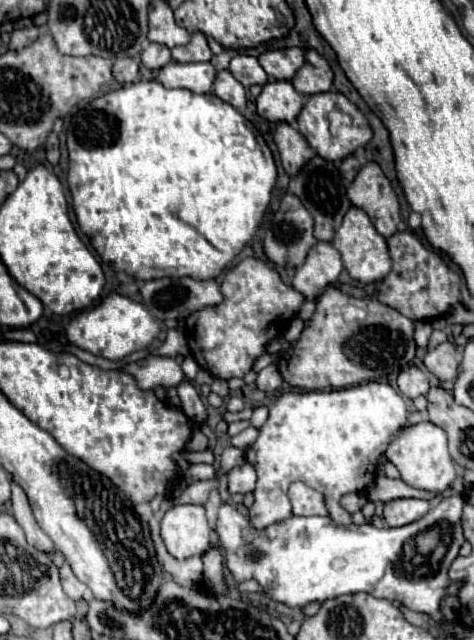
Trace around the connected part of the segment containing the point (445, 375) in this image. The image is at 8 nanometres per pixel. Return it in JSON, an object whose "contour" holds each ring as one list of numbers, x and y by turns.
{"contour":[[450,341,438,345,432,353,426,353,424,365,440,381,454,381,458,377,458,355,456,355,456,347]]}

